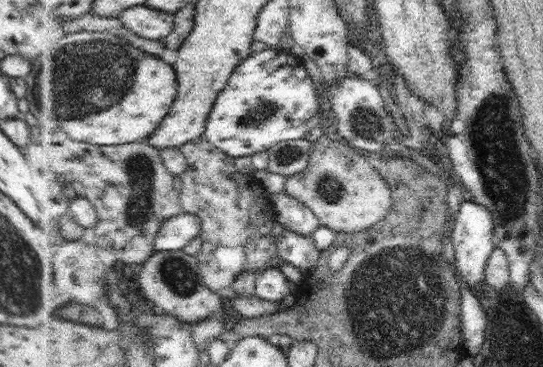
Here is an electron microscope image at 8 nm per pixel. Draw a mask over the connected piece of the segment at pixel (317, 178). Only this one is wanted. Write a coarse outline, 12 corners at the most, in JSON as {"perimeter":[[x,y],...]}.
{"perimeter":[[317,159],[286,192],[322,225],[365,231],[387,218],[394,191],[367,163]]}

